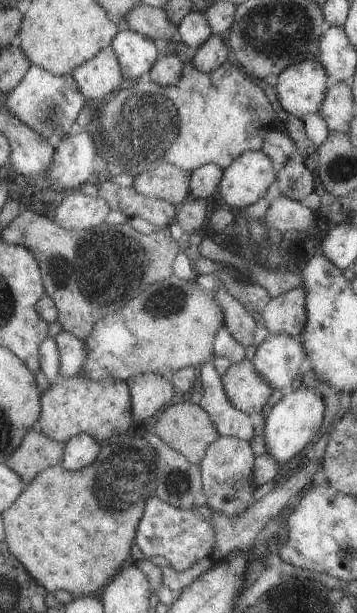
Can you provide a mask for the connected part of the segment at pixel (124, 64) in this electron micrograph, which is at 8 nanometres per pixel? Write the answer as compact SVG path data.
M130 29L118 32L110 46L116 54L125 84L146 76L162 53L160 44Z

